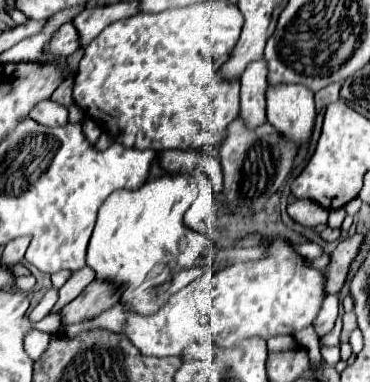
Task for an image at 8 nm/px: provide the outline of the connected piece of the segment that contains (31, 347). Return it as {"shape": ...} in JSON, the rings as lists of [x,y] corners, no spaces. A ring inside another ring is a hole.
{"shape":[[[41,330],[29,331],[24,339],[25,351],[33,361],[41,357],[47,344],[49,344],[49,334]]]}

